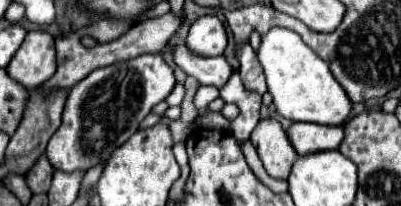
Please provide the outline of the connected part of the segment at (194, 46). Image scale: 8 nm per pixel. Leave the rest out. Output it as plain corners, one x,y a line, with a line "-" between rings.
217,16
197,18
187,34
187,46
203,58
221,56
227,48
227,34
221,20

